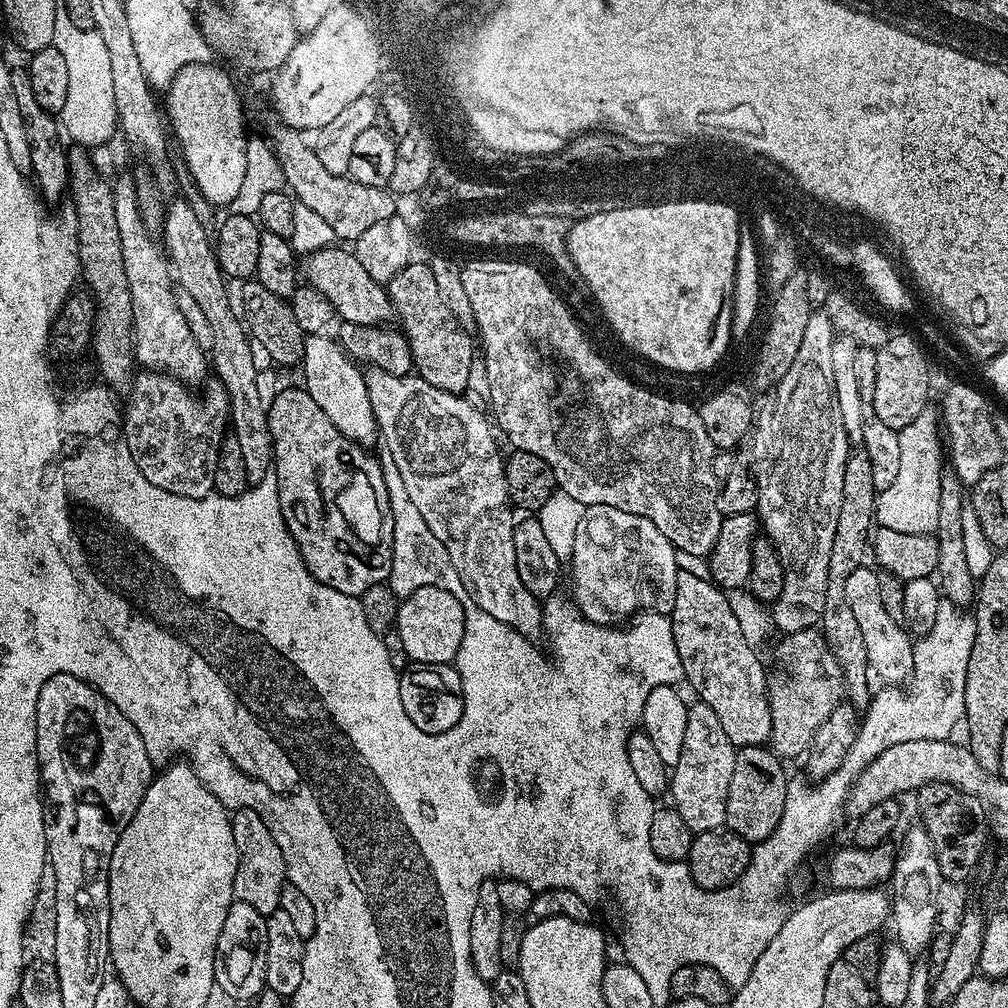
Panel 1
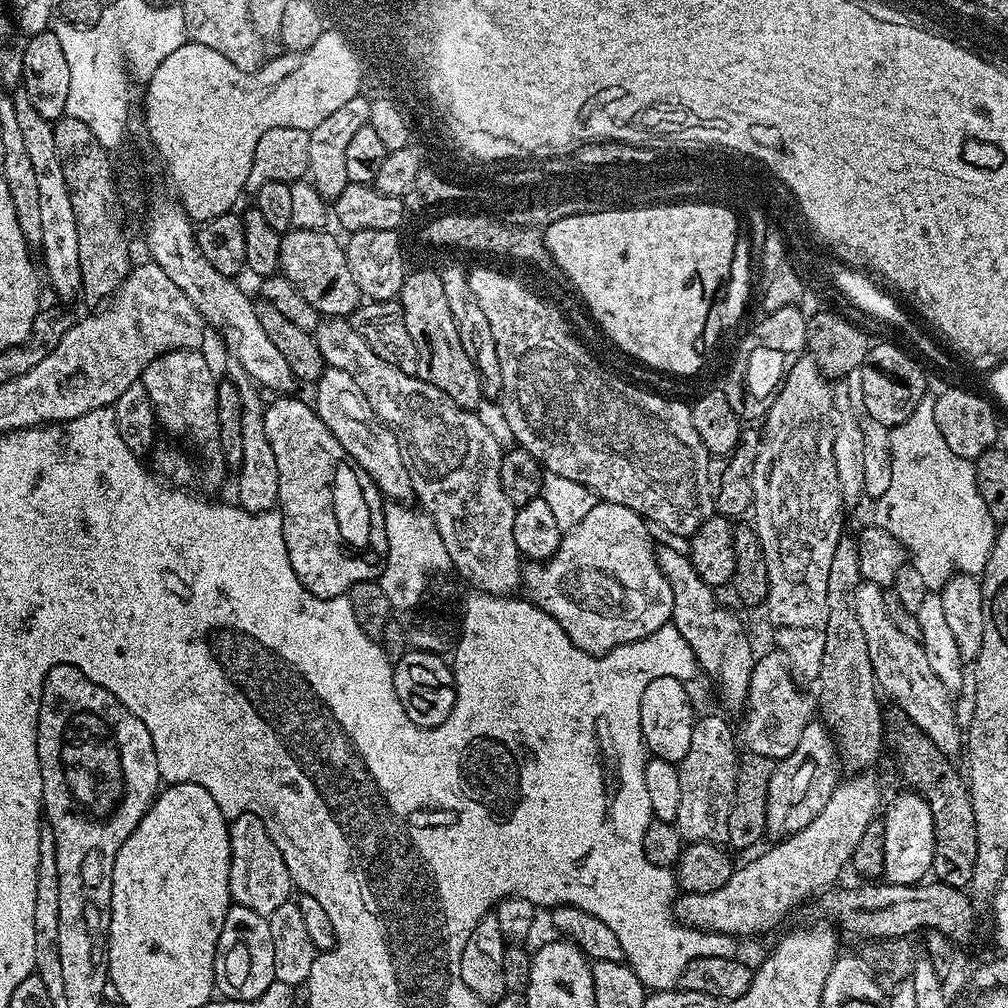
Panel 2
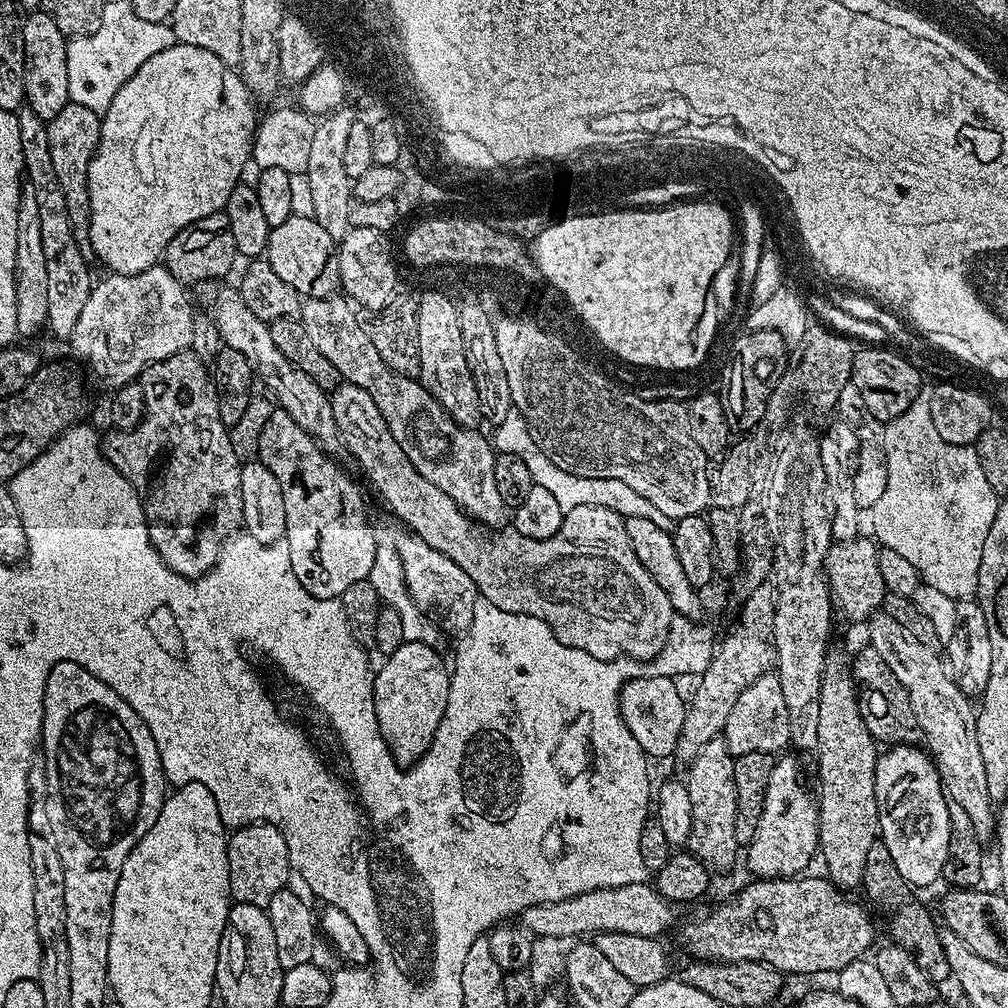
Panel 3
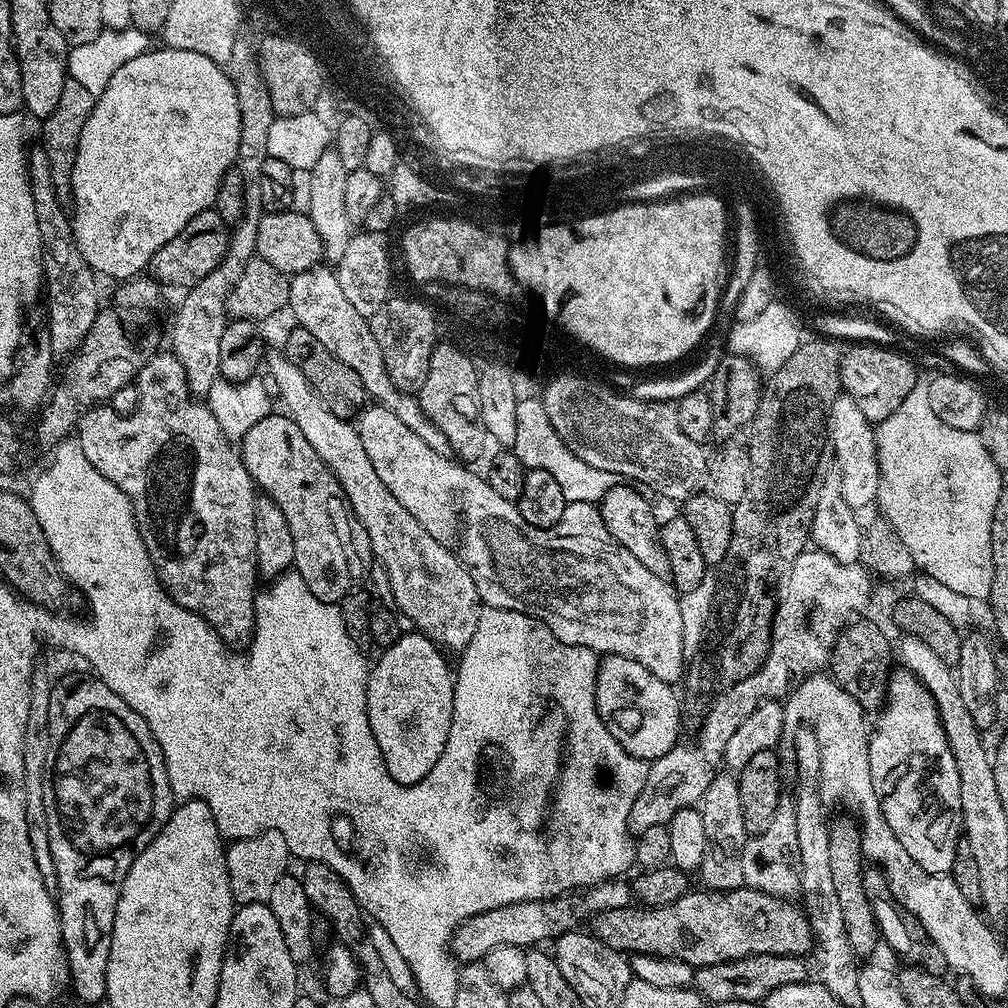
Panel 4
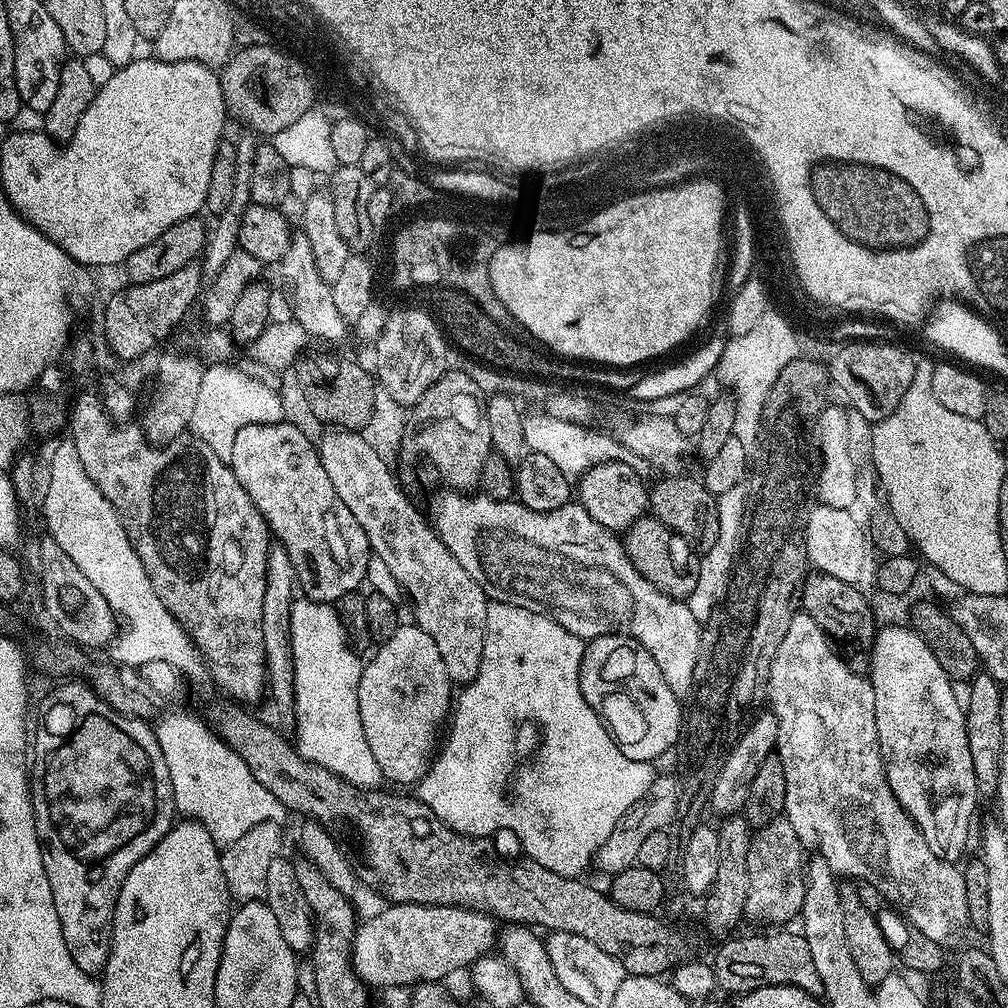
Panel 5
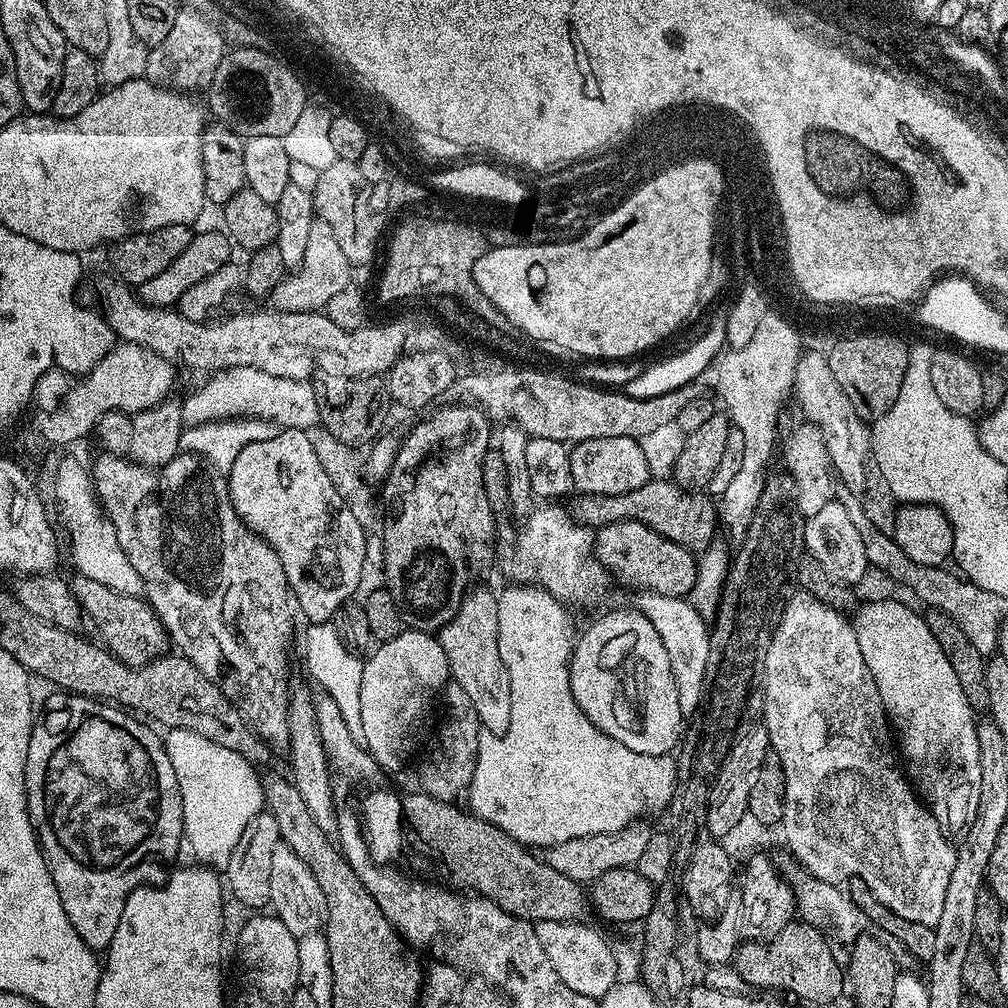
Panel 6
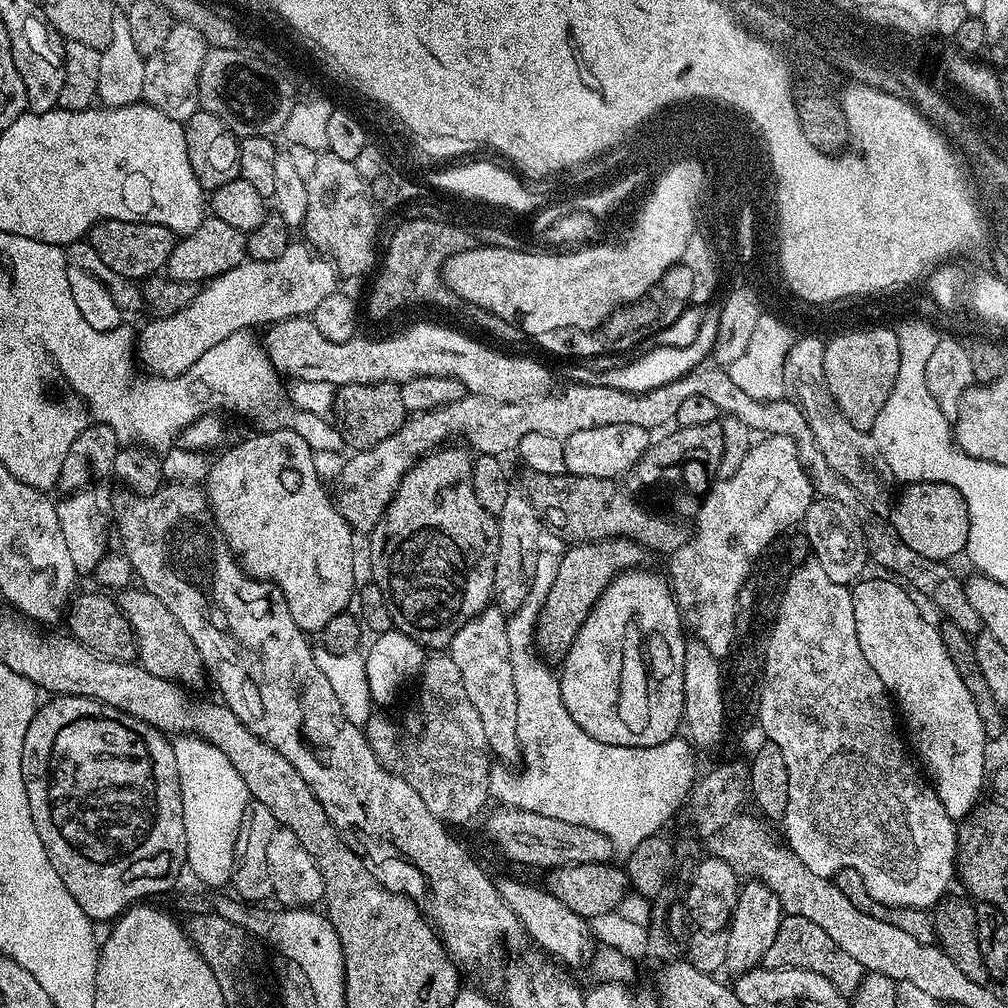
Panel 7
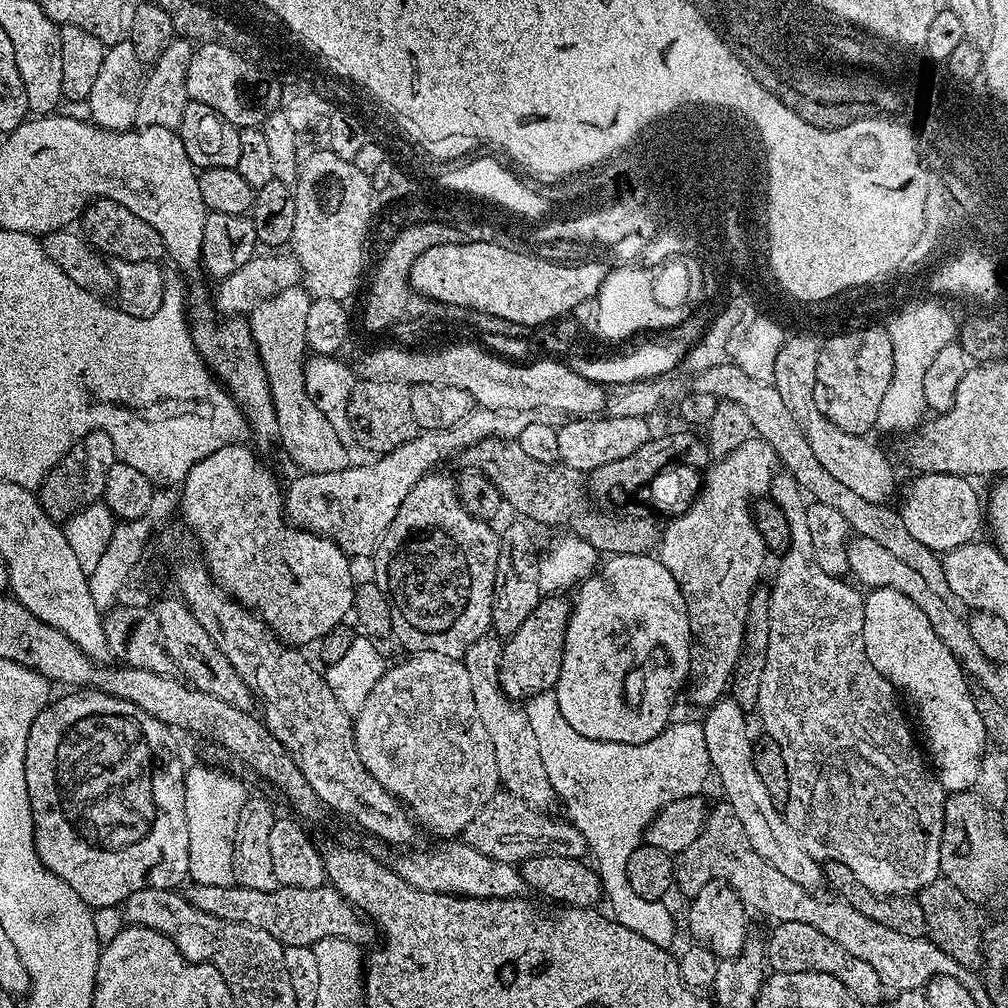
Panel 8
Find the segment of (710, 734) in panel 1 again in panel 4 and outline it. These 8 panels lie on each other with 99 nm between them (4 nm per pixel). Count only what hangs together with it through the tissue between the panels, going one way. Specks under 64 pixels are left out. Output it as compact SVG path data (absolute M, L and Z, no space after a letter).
M724 770L707 787L698 803L702 814L702 826L706 828L708 849L698 869L698 877L705 889L729 892L745 887L742 874L742 852L749 834L742 822L742 798L738 798L738 779L731 771Z

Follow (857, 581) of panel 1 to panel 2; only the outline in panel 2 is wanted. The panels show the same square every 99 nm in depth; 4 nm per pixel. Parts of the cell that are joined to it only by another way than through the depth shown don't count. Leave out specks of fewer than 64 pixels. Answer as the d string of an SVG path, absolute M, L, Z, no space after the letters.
M862 582L854 590L854 610L866 634L866 646L870 650L870 662L874 666L879 691L897 704L917 728L923 730L940 752L953 754L962 748L962 724L956 721L956 708L952 705L950 689L934 674L920 640L906 638L886 614L885 589L878 584Z

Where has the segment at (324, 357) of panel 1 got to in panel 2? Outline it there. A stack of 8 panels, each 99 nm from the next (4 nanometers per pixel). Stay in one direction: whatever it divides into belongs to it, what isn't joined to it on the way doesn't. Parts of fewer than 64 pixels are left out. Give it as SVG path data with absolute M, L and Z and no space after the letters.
M325 367L324 373L315 381L314 388L316 388L316 400L314 399L316 413L322 418L322 422L326 422L330 434L338 438L342 450L346 450L350 459L358 466L362 466L366 474L370 474L370 478L389 501L411 501L408 499L413 499L414 496L412 483L406 470L406 462L402 462L398 442L391 430L377 418L370 402L366 402L366 394L358 390L358 382L354 382L354 378L346 374L346 370Z

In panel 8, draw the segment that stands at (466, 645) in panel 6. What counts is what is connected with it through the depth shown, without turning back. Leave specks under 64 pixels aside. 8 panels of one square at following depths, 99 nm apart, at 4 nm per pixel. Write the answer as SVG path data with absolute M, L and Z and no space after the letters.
M489 634L483 636L478 642L474 642L474 646L470 646L466 650L466 654L462 657L464 665L466 666L466 674L470 674L470 690L474 694L474 710L478 710L478 718L482 718L482 726L486 726L486 734L490 734L490 746L494 746L494 762L498 762L498 774L500 775L500 782L503 791L508 792L511 796L517 796L522 802L526 802L532 808L538 808L541 810L547 809L548 803L553 803L554 793L550 786L550 778L546 778L546 766L542 766L542 754L538 754L538 738L534 738L534 730L532 724L528 720L527 711L517 701L511 700L506 693L502 690L500 685L500 679L498 678L498 670L500 669L500 650L502 644L495 635Z

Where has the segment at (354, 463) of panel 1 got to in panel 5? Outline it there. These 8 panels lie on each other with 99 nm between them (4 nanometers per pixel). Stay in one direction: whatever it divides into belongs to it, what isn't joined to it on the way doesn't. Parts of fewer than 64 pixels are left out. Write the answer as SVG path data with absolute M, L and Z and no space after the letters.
M288 423L243 426L234 436L234 450L231 451L228 463L232 466L234 478L238 478L242 490L246 490L246 494L250 494L250 502L254 502L254 506L268 524L269 533L284 547L286 554L290 554L290 562L294 562L299 591L315 603L332 604L338 598L342 598L342 594L350 594L361 587L359 584L363 582L364 575L368 572L368 556L370 560L368 539L362 530L362 526L358 526L358 522L354 519L354 514L350 514L346 502L342 502L342 498L338 498L338 493L334 491L334 482L330 482L330 477L326 475L326 470L320 461L317 445L313 441L312 444L308 441L308 436L302 429L295 428L294 425Z

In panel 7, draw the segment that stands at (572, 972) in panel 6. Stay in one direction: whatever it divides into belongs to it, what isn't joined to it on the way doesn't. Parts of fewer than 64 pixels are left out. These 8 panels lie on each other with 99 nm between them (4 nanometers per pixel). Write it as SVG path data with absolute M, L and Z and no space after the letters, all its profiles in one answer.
M500 880L498 884L502 894L502 902L518 914L524 924L528 937L536 947L547 952L549 957L555 958L561 965L587 965L594 955L594 935L589 928L589 921L570 910L565 903L554 898L544 886L535 888L532 884L523 884L520 880Z

